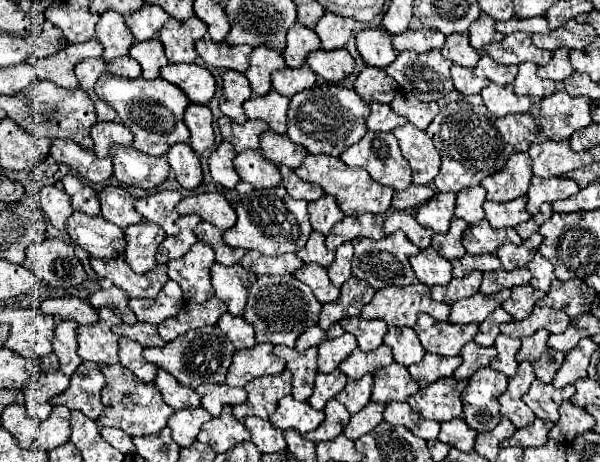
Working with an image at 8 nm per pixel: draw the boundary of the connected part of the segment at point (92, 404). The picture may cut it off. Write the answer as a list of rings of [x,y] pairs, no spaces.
[[[82,361],[70,377],[70,385],[62,395],[50,399],[50,405],[64,405],[68,409],[82,411],[88,419],[98,421],[104,415],[100,401],[100,389],[104,387],[104,375],[96,363]]]

